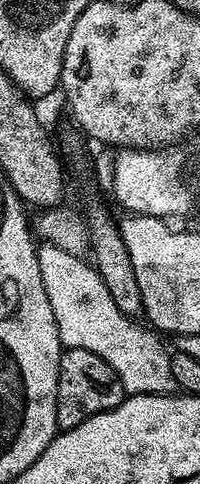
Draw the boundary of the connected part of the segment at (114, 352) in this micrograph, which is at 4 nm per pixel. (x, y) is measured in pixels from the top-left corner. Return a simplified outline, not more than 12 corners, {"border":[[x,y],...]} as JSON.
{"border":[[38,246],[63,347],[127,395],[175,389],[171,351],[121,314],[93,265]]}

